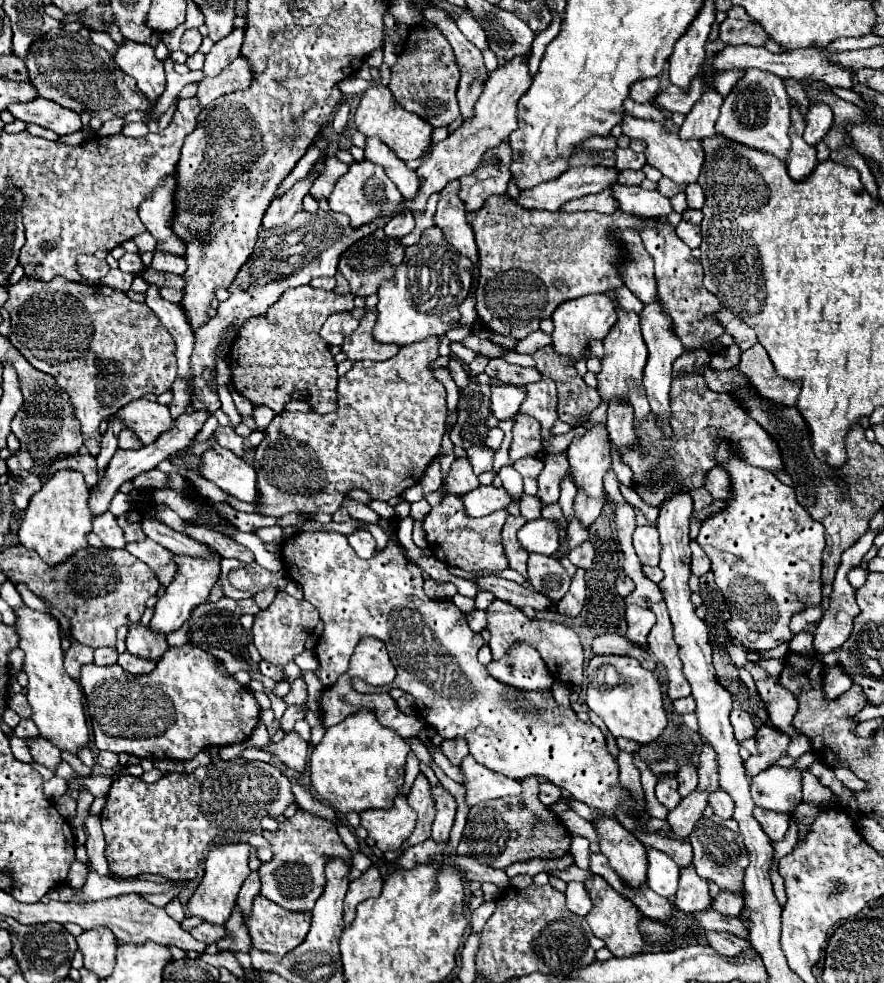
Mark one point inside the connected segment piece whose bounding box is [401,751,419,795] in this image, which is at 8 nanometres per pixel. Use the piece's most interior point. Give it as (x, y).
(412, 762)

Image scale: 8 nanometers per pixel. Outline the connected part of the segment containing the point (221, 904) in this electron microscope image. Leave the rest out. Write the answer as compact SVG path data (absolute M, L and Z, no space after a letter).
M235 843L235 845L211 849L207 855L207 861L205 861L205 877L187 903L189 913L207 923L225 925L225 921L237 907L237 893L243 885L243 879L247 879L247 875L251 873L247 863L249 863L249 845L247 843Z

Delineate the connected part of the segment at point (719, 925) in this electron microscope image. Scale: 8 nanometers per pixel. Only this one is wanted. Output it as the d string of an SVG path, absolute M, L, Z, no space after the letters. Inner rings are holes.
M707 909L707 911L697 911L697 913L691 913L693 921L703 927L703 929L715 929L715 931L727 931L727 933L733 933L733 935L739 935L739 937L745 937L747 939L747 931L743 931L743 927L739 925L739 919L733 919L733 917L725 917L713 909Z

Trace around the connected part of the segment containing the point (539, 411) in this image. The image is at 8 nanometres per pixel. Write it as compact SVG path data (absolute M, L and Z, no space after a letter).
M541 379L539 383L527 385L527 397L521 405L521 411L533 415L541 423L541 441L549 441L553 437L551 429L557 417L557 391L551 379Z

